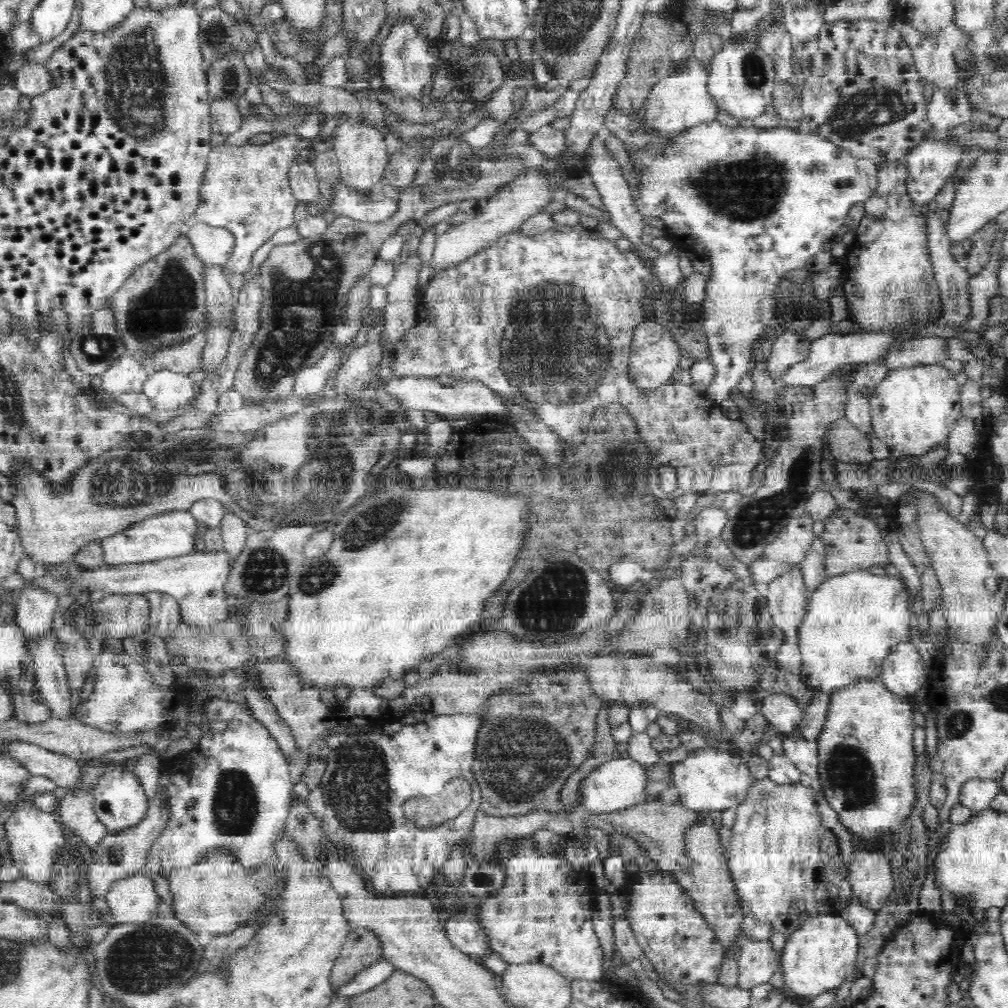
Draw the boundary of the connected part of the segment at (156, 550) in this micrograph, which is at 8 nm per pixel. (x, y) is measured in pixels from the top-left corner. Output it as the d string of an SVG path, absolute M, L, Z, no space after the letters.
M175 509L160 512L145 520L133 523L117 534L105 537L100 542L104 549L107 566L152 563L159 560L188 556L197 552L196 542L200 534L198 519L191 510Z

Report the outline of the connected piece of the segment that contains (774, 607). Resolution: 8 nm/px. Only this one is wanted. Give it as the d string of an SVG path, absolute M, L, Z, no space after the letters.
M794 567L788 574L768 583L767 607L772 615L774 624L784 633L783 643L799 646L800 625L807 613L811 591L804 581L801 567Z

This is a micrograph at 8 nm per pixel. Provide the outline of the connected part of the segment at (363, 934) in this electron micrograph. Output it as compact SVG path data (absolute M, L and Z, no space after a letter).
M358 926L350 929L332 969L333 989L336 989L338 984L348 982L354 974L379 961L382 957L381 940L371 928Z

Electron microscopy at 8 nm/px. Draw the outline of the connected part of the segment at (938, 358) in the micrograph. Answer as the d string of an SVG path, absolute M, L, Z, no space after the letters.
M942 336L922 337L922 340L906 342L900 351L890 350L884 357L891 370L900 366L916 366L918 364L936 364L948 360L949 340Z

